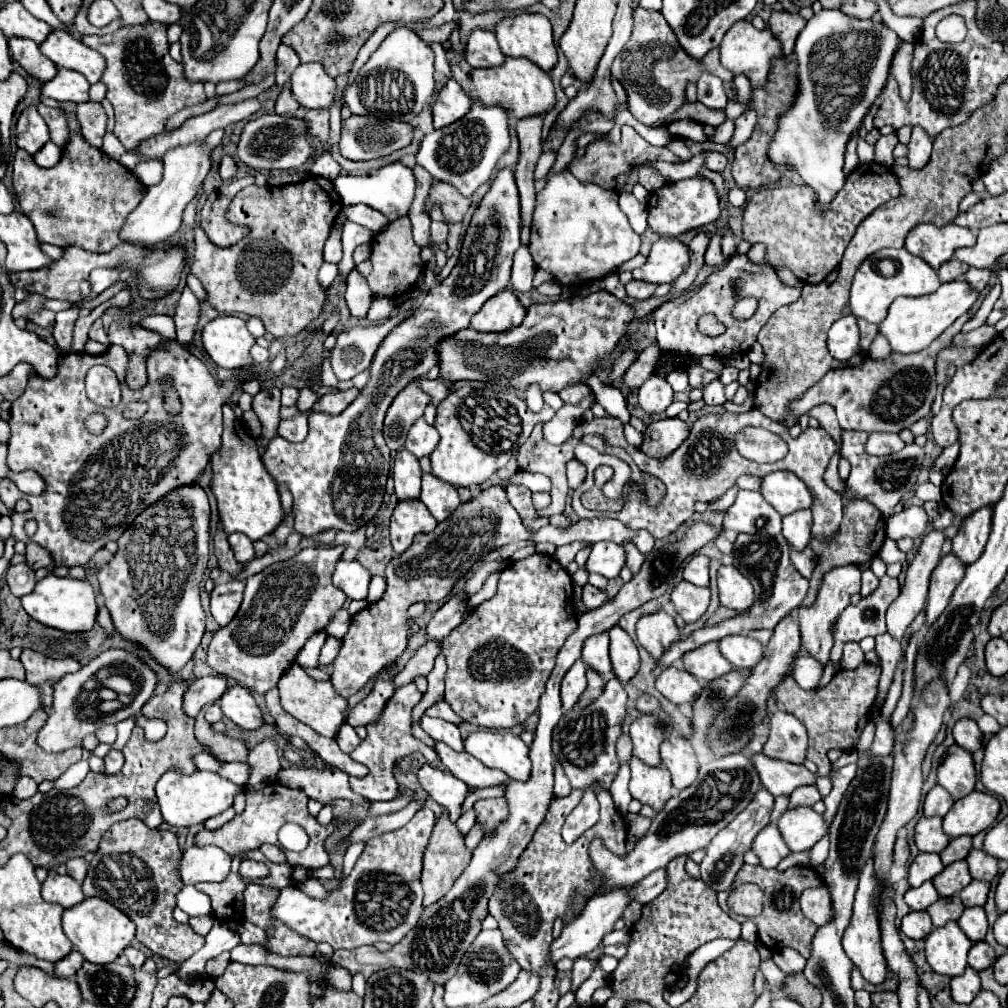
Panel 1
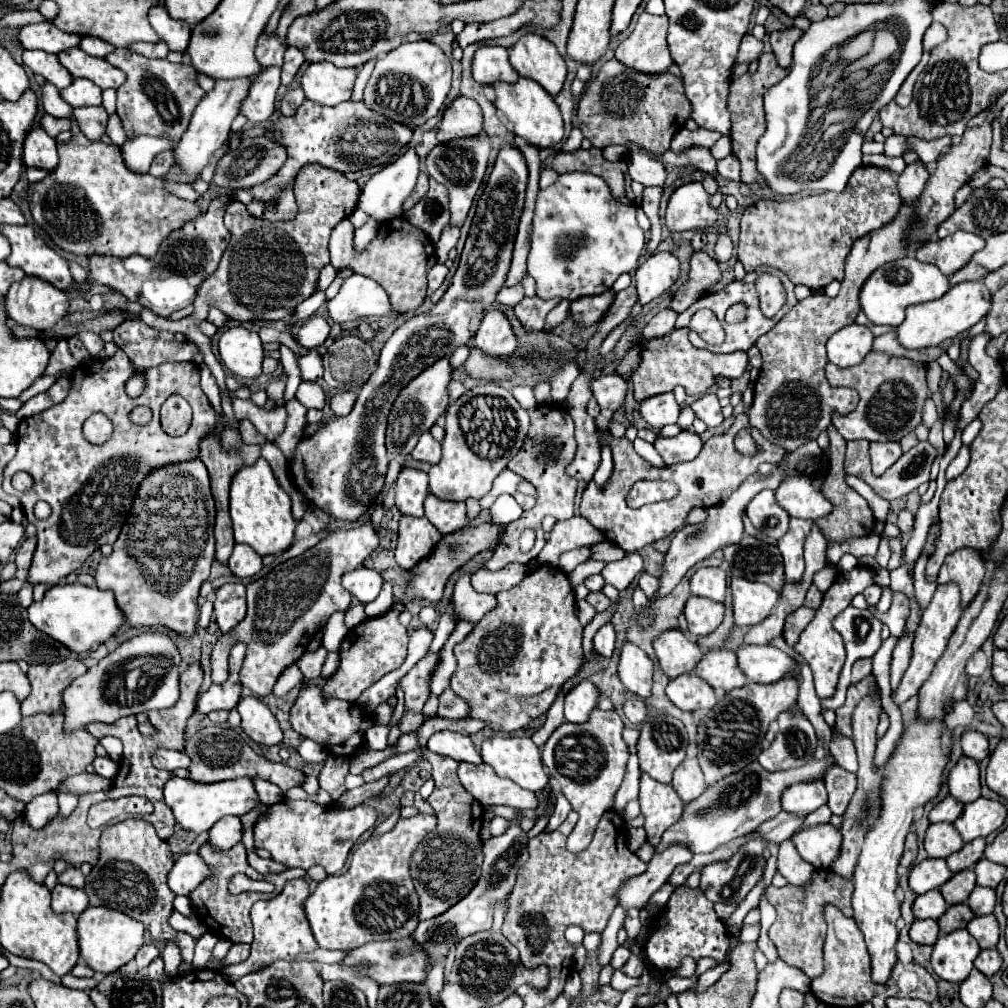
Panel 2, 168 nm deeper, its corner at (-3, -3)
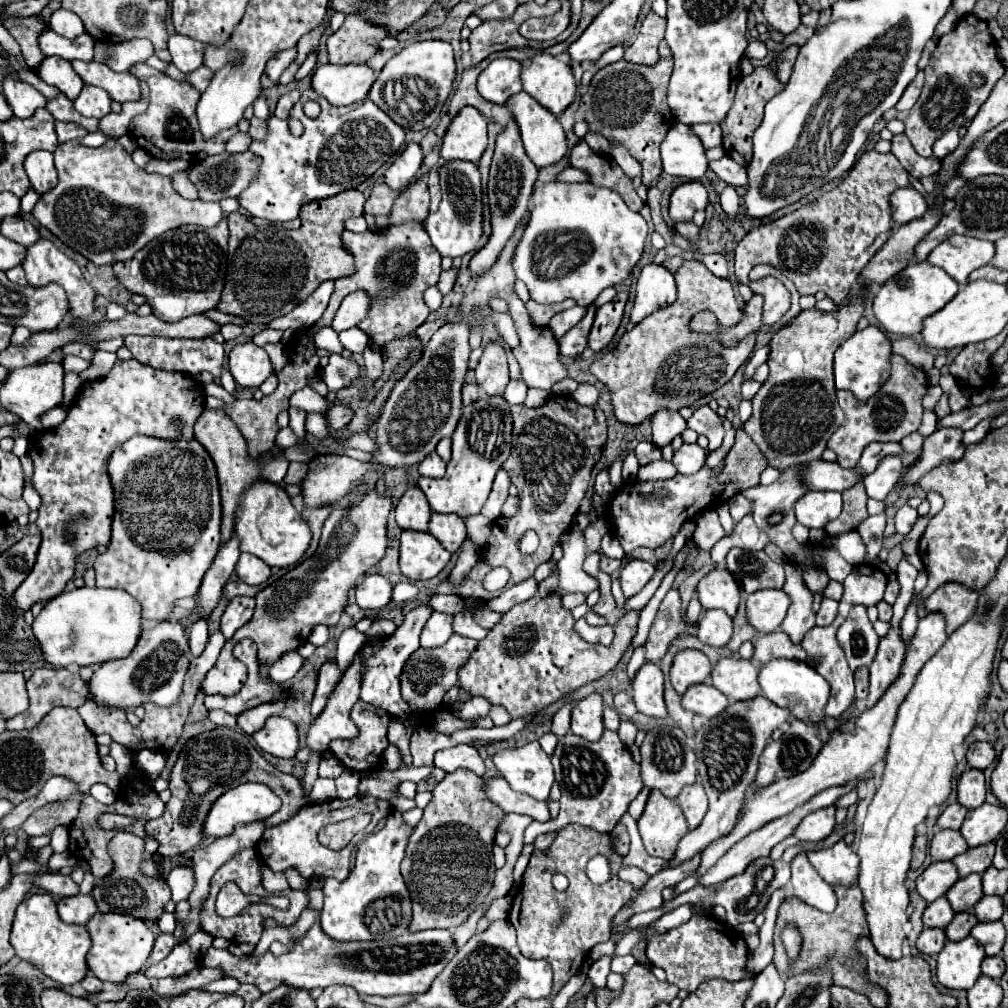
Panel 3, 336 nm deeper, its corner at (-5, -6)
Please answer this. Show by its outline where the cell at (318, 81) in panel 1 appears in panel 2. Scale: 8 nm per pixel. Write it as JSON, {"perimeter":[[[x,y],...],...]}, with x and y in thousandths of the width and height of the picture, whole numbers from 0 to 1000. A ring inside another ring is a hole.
{"perimeter":[[[325,61],[308,63],[300,74],[300,88],[304,98],[319,104],[335,104],[347,100],[355,70],[349,66],[337,68]]]}

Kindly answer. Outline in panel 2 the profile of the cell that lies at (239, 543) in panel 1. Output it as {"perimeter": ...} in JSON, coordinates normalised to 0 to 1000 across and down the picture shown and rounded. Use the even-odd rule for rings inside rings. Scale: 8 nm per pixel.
{"perimeter":[[[234,541],[226,555],[226,563],[236,574],[252,572],[260,564],[260,553],[252,551],[252,545],[246,541]]]}

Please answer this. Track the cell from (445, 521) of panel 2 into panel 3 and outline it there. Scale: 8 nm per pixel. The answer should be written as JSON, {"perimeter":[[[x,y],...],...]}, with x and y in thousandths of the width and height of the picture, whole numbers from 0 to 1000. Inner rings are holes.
{"perimeter":[[[429,508],[425,528],[429,532],[433,532],[433,536],[444,548],[452,548],[458,542],[458,538],[462,536],[462,522],[460,522],[460,516],[454,514],[454,510],[433,510],[433,508]]]}

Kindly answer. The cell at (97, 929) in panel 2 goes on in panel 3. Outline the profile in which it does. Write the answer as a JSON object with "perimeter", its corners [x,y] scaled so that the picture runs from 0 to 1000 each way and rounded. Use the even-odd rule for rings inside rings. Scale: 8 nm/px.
{"perimeter":[[[95,905],[87,917],[85,917],[89,931],[91,931],[91,940],[85,948],[89,964],[99,970],[101,974],[121,974],[127,966],[137,964],[143,954],[147,952],[147,946],[153,938],[153,927],[145,919],[143,913],[131,911],[127,907],[99,907]]]}

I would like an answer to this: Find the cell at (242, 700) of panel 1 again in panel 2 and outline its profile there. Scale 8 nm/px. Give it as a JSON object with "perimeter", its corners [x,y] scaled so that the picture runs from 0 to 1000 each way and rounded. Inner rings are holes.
{"perimeter":[[[240,691],[234,703],[240,709],[240,723],[250,735],[266,741],[280,737],[282,727],[278,723],[278,717],[258,693]]]}

